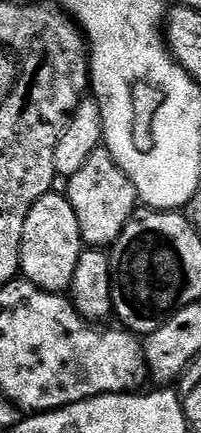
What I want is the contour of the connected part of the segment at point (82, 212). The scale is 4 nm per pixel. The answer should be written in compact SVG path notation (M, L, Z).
M101 148L82 164L78 172L74 172L72 178L67 179L66 186L66 197L74 208L74 216L78 216L78 228L85 247L111 247L138 209L138 195L126 172L122 172L107 148Z

